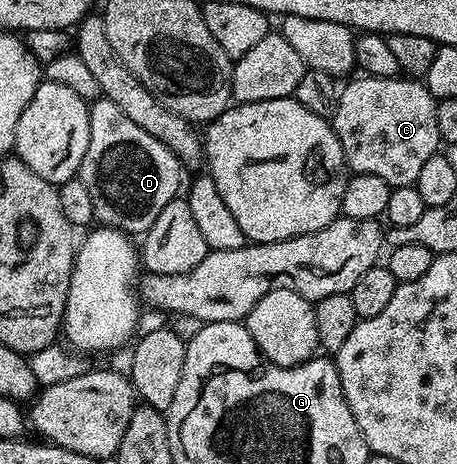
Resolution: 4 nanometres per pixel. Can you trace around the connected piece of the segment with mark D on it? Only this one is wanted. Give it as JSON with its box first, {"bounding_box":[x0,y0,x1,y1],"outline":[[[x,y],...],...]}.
{"bounding_box":[77,99,180,235],"outline":[[[100,99],[90,106],[90,111],[89,147],[77,179],[85,183],[93,199],[95,221],[100,226],[142,235],[161,215],[161,207],[180,196],[179,160],[165,143],[149,135],[149,131],[141,131],[113,102]]]}

